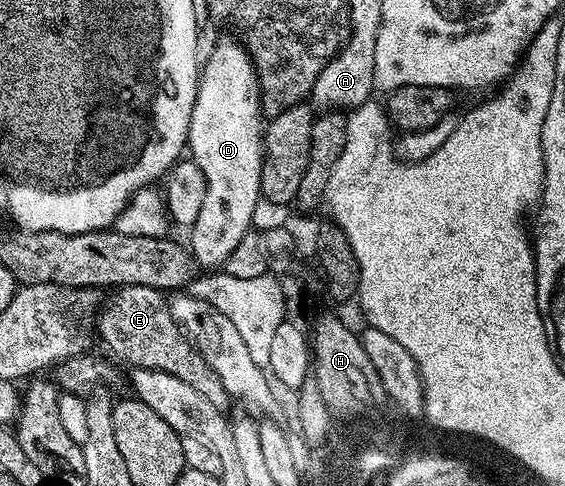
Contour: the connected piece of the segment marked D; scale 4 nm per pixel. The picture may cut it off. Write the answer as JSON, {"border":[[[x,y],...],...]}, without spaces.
{"border":[[[234,37],[223,38],[205,58],[199,71],[199,87],[193,104],[193,116],[189,120],[186,149],[205,180],[205,198],[197,220],[189,227],[191,242],[189,249],[200,267],[222,267],[230,253],[237,248],[242,238],[252,229],[253,208],[261,199],[261,172],[263,164],[264,123],[261,119],[261,91],[255,66],[246,50]]]}

